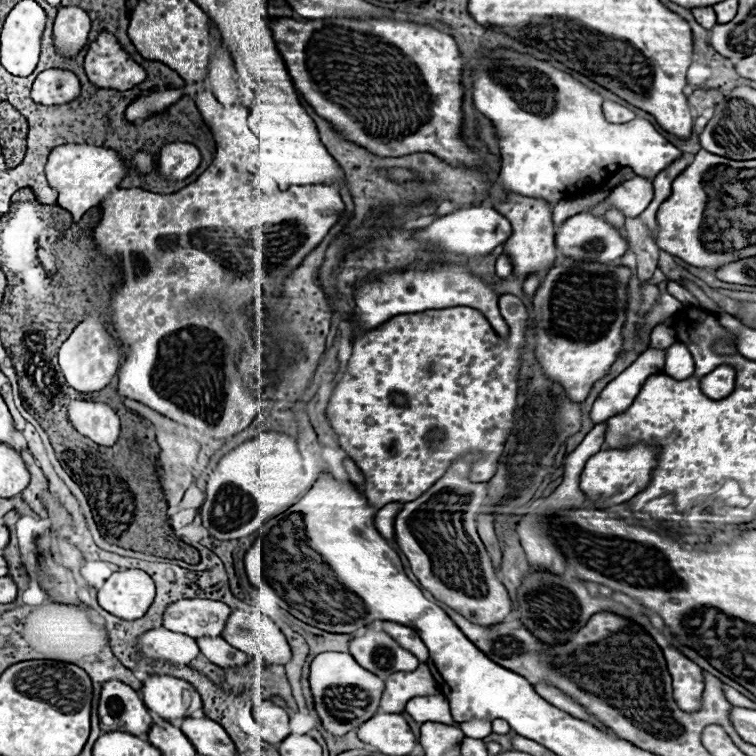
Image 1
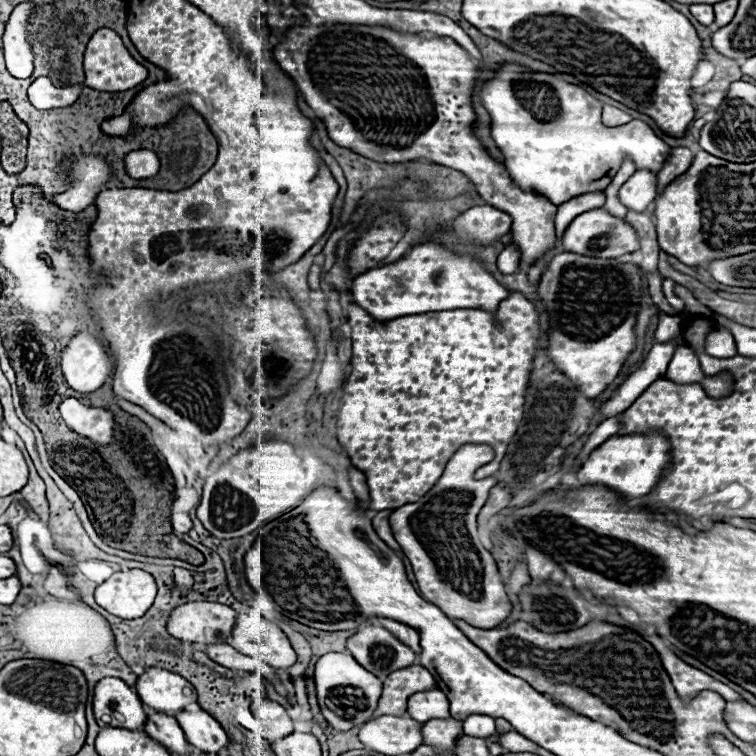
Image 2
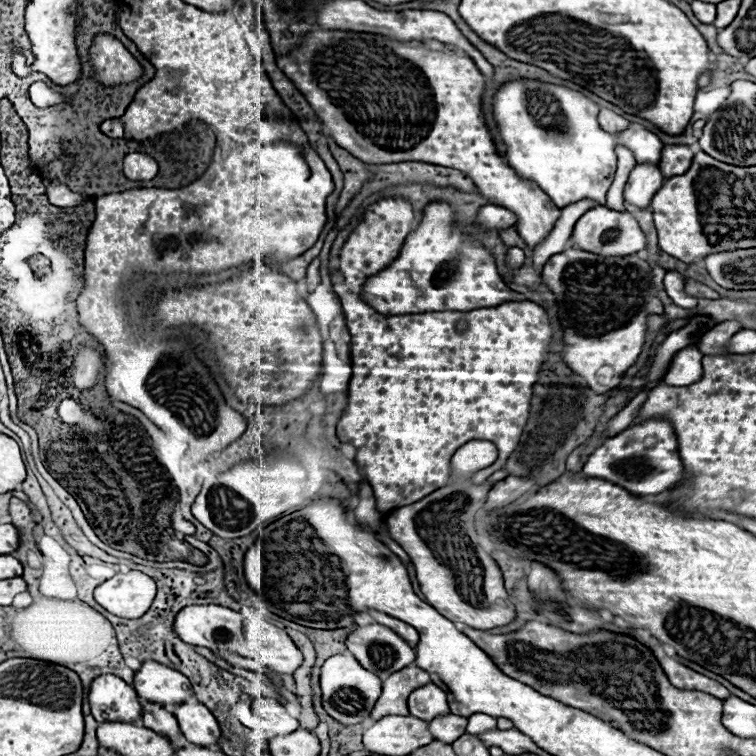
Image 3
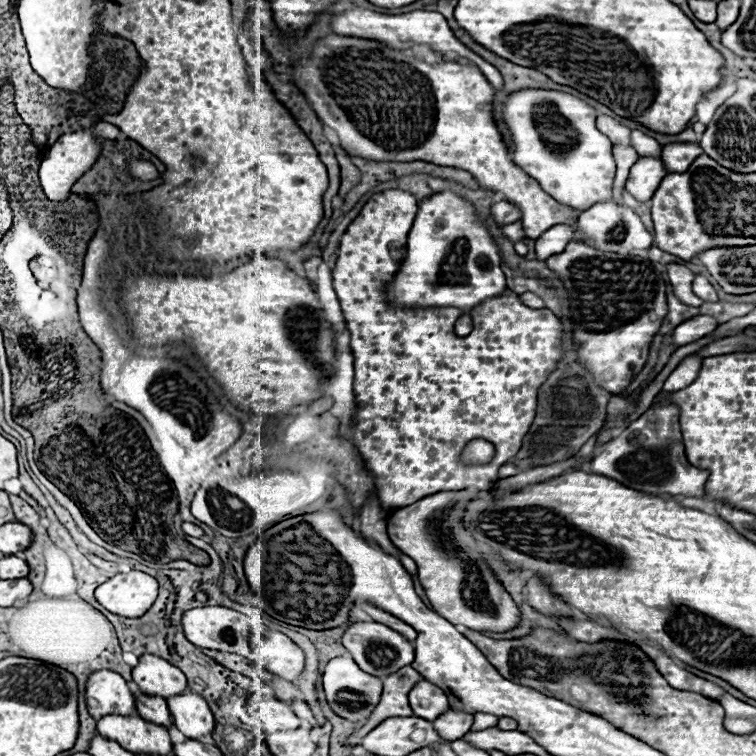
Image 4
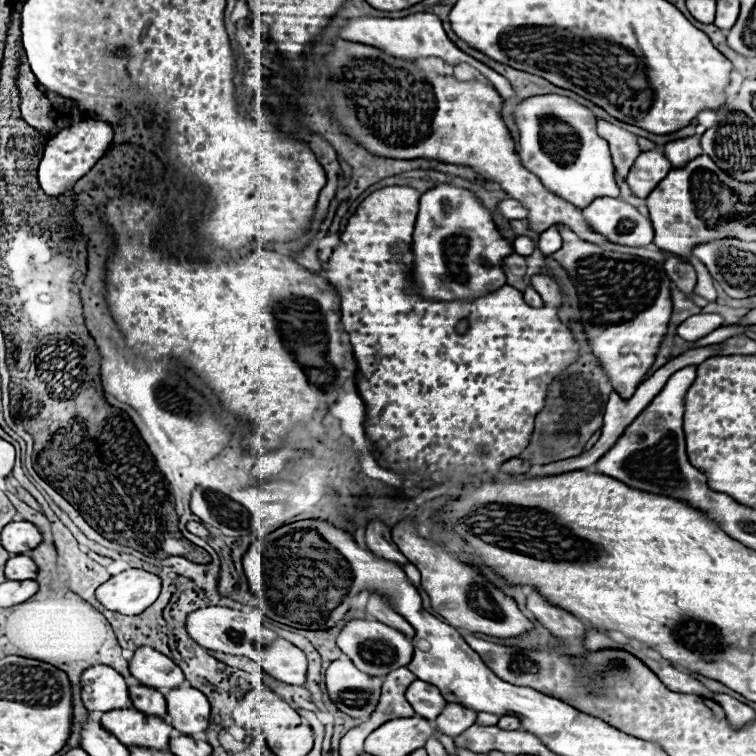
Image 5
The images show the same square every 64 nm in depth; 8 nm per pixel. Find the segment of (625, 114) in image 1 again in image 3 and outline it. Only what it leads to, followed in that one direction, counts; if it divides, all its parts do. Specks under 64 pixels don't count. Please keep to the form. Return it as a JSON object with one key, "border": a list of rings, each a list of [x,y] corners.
{"border":[[[600,110],[598,122],[600,122],[602,130],[606,130],[610,134],[618,134],[618,132],[622,132],[630,124],[626,118],[622,118],[622,116],[618,116],[618,114],[610,112],[610,110]]]}

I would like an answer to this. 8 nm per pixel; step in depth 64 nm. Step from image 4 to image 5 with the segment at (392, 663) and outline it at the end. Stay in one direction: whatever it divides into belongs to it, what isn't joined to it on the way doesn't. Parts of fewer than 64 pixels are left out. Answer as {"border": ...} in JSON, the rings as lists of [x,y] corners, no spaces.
{"border":[[[352,618],[344,624],[338,636],[338,648],[356,664],[358,670],[364,670],[370,676],[386,676],[392,670],[406,666],[414,654],[412,640],[406,638],[400,630],[390,628],[378,620],[364,620],[364,618]]]}

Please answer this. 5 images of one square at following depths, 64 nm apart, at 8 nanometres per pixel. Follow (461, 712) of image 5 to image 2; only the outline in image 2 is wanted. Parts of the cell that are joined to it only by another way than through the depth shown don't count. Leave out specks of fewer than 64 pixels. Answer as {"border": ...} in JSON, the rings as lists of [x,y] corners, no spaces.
{"border":[[[446,718],[446,720],[428,720],[422,726],[424,744],[438,746],[442,750],[448,750],[456,744],[456,738],[460,738],[462,732],[462,720]]]}

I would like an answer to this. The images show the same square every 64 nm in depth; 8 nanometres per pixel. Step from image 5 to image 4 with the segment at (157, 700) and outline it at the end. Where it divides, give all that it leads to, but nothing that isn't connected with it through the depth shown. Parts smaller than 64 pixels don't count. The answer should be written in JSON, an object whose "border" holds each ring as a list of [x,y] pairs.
{"border":[[[140,690],[134,692],[136,698],[136,708],[138,714],[148,720],[148,722],[156,722],[160,726],[170,728],[172,720],[170,720],[170,712],[166,708],[166,700],[162,696],[152,696],[152,694],[144,694]]]}

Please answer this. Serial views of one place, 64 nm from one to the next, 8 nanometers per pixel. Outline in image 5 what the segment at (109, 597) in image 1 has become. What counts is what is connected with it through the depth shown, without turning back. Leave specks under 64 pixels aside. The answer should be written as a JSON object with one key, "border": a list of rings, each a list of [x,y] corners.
{"border":[[[130,568],[106,580],[96,590],[96,598],[112,612],[136,616],[158,598],[160,588],[162,580],[156,574]]]}

